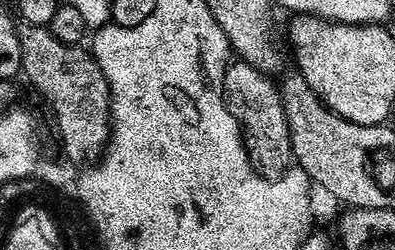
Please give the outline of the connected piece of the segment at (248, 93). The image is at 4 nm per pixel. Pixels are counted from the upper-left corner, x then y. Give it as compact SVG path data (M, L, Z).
M234 60L226 67L222 92L226 106L234 113L234 119L242 127L246 153L254 163L254 169L263 178L271 180L285 175L291 169L294 153L290 143L290 128L282 103L282 92L276 85L275 79L252 68L247 62Z

